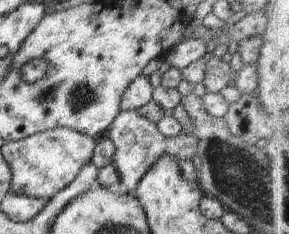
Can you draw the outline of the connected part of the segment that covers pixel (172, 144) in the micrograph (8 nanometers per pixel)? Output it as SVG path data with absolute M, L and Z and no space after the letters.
M120 111L108 128L108 138L115 147L113 163L120 182L125 186L125 192L131 195L135 194L139 181L161 156L169 155L177 161L191 160L196 155L198 145L197 139L193 135L181 134L171 138L163 136L156 123L147 120L137 111Z

